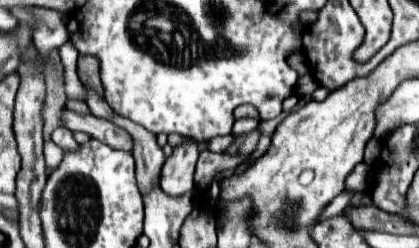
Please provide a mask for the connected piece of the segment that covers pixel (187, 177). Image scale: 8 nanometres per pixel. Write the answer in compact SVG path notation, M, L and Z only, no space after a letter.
M187 141L181 147L175 147L173 155L167 157L161 171L161 189L167 195L179 197L187 191L193 191L193 171L199 157L199 147L195 141Z

